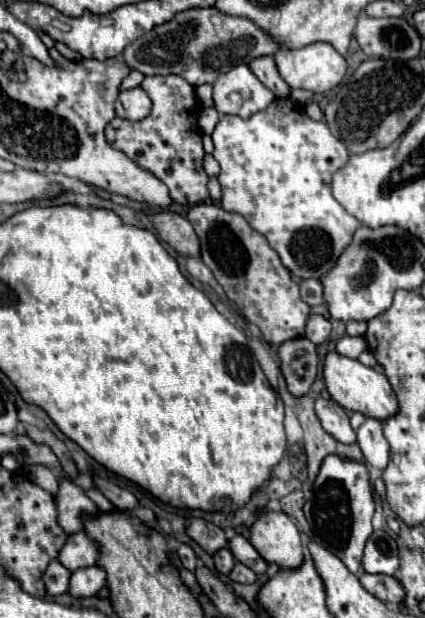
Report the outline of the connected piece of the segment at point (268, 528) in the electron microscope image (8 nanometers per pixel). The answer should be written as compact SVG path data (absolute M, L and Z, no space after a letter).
M263 512L251 526L251 544L279 568L299 568L303 562L301 532L285 512Z

